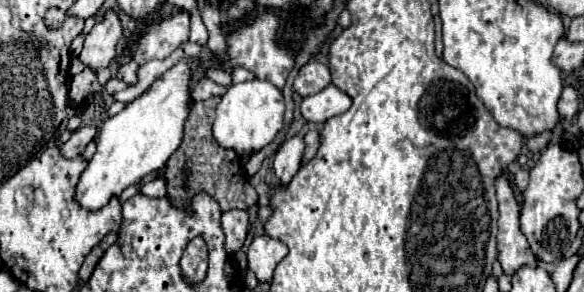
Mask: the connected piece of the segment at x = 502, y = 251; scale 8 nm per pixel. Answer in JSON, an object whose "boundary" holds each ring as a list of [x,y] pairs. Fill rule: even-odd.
{"boundary":[[[505,176],[497,178],[497,200],[499,200],[499,234],[497,234],[497,248],[499,248],[499,262],[507,276],[513,276],[523,264],[535,268],[537,258],[531,252],[523,232],[519,230],[519,206],[513,194],[511,184]]]}

